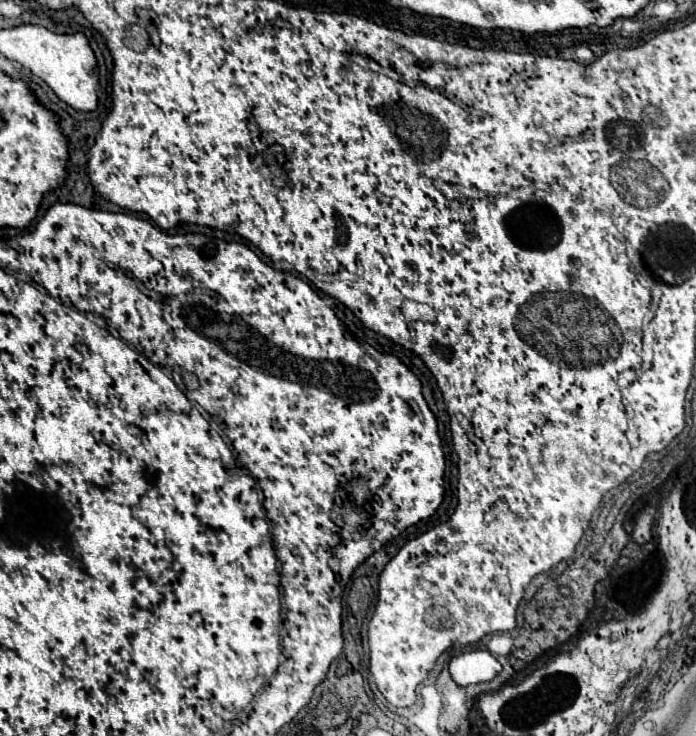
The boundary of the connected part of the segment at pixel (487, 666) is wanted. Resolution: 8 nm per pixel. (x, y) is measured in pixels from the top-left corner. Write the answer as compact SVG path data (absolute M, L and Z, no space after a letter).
M473 649L451 659L449 673L455 683L461 687L491 681L501 671L501 663L483 649Z

